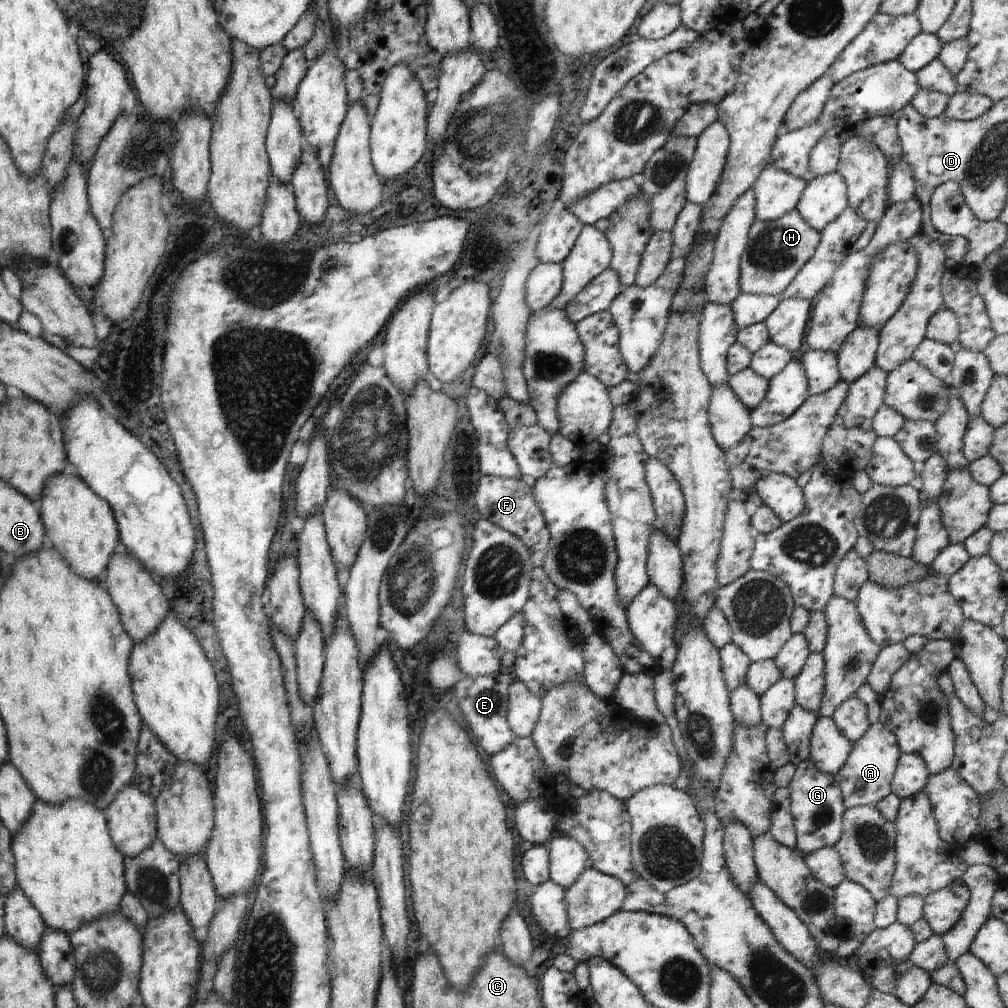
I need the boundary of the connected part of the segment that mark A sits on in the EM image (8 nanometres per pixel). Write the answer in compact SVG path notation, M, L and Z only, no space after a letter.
M879 720L853 743L854 748L844 762L844 766L833 776L842 793L844 808L877 805L892 793L891 784L901 752L896 737Z

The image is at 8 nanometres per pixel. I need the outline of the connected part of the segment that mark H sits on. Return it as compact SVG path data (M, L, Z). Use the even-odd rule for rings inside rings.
M796 209L770 222L756 219L740 258L740 292L779 297L799 270L814 256L821 232L814 230Z

